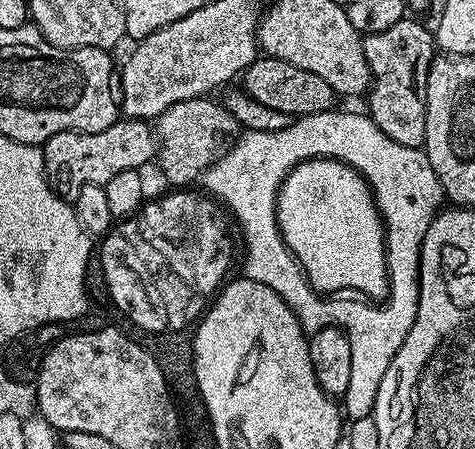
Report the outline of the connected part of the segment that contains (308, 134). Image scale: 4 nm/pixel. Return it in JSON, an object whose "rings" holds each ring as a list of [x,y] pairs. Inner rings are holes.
{"rings":[[[338,114],[300,115],[291,124],[289,130],[285,131],[247,130],[241,137],[233,140],[229,150],[223,153],[217,161],[211,163],[209,171],[204,176],[204,183],[210,186],[209,194],[221,200],[227,212],[234,211],[239,225],[242,226],[243,237],[250,242],[249,279],[266,283],[268,289],[272,289],[294,310],[307,332],[319,331],[324,325],[337,323],[344,325],[346,334],[350,336],[350,344],[354,346],[354,372],[351,379],[348,380],[348,389],[344,396],[344,402],[346,402],[346,407],[344,403],[344,415],[347,420],[353,421],[372,414],[372,405],[376,401],[380,380],[384,378],[384,369],[387,363],[392,361],[394,352],[402,344],[402,340],[408,337],[410,320],[418,308],[418,248],[420,236],[426,232],[427,222],[436,214],[436,206],[434,207],[436,180],[432,165],[426,162],[426,156],[420,153],[419,148],[402,147],[400,141],[387,139],[386,134],[380,131],[377,125],[370,122],[369,114]]]}

